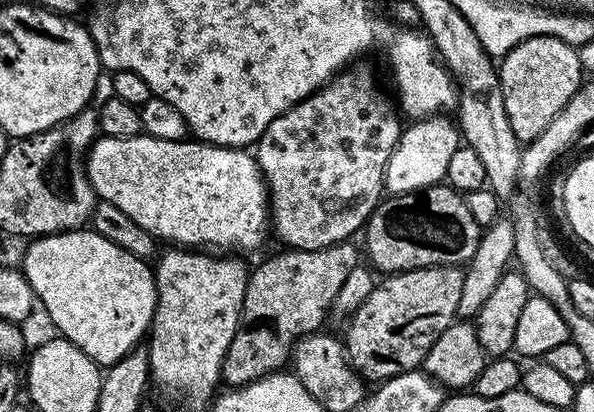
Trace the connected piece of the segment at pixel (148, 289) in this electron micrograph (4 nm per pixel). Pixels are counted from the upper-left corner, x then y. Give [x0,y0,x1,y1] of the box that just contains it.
[22,228,156,368]

